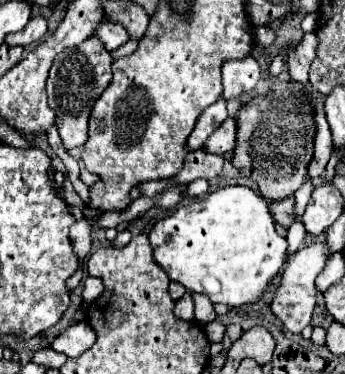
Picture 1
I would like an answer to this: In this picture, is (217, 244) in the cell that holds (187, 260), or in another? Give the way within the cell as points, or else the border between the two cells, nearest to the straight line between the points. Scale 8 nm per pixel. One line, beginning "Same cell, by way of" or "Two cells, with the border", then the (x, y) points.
Same cell, by way of (204, 256)

